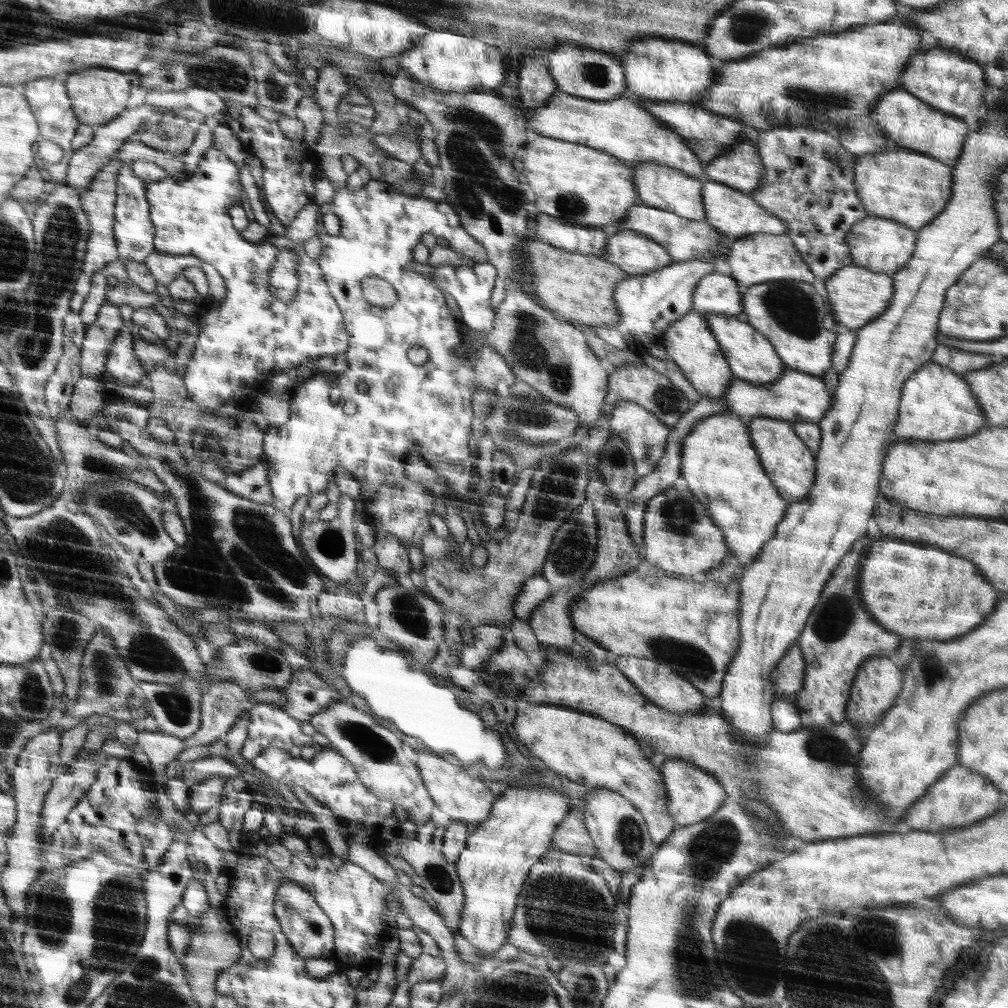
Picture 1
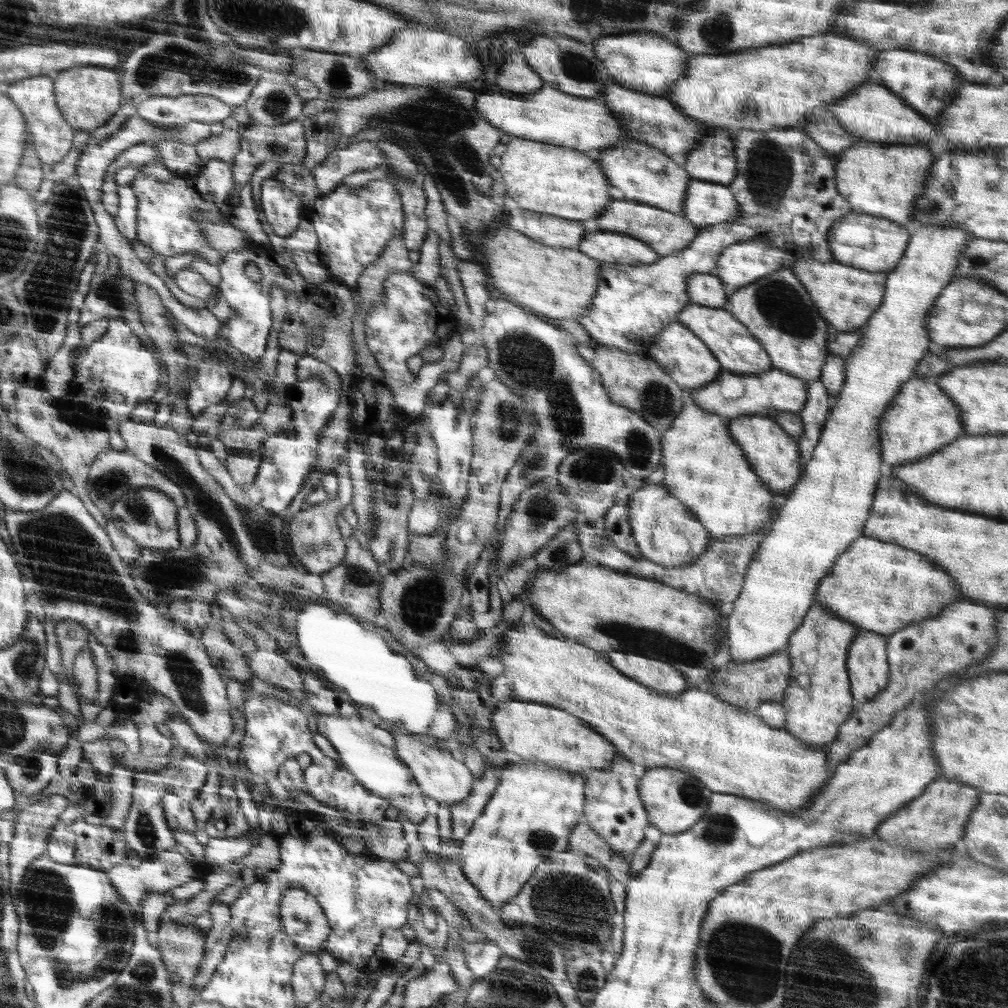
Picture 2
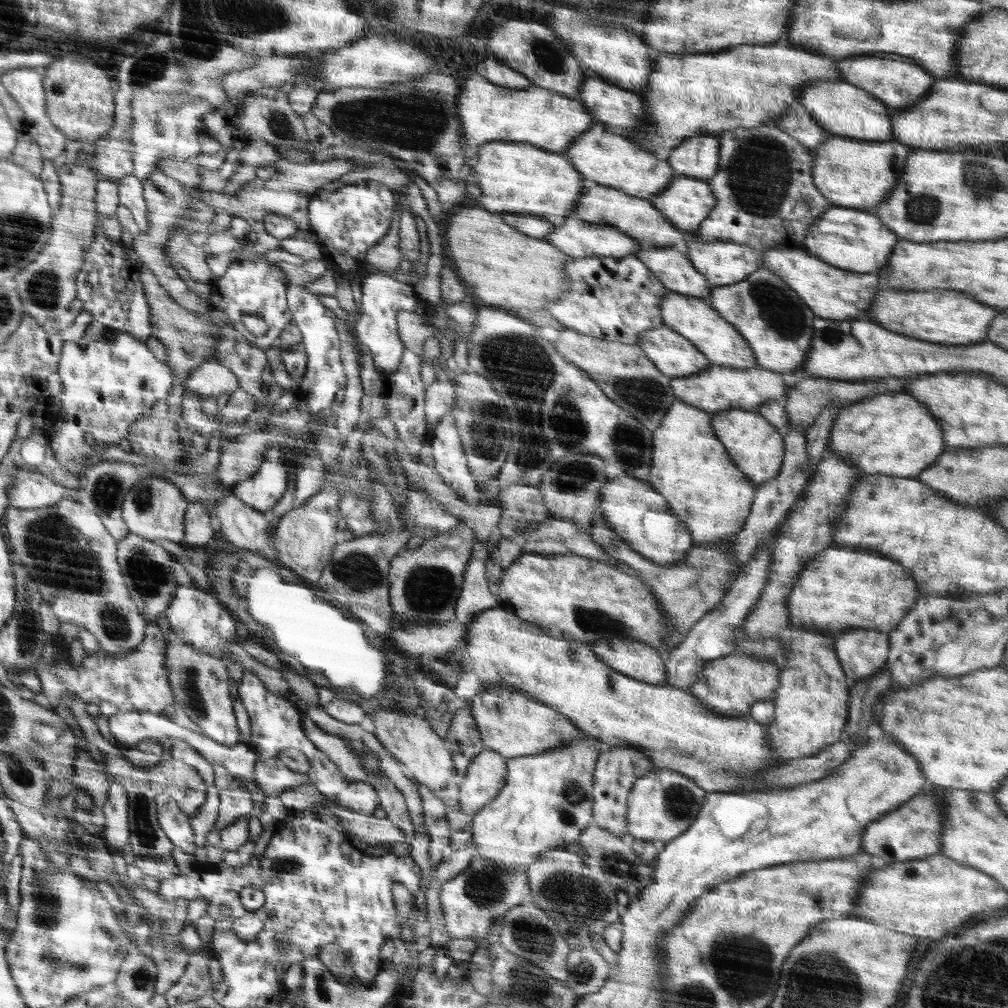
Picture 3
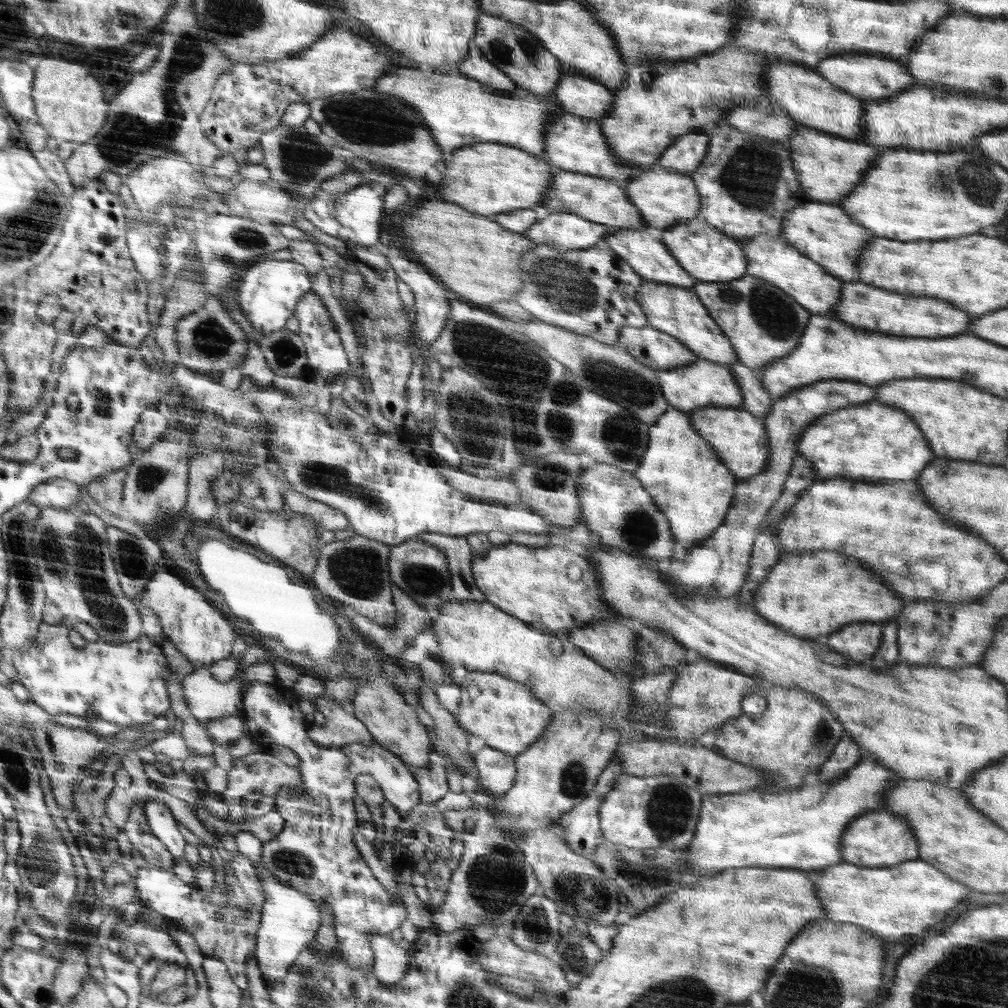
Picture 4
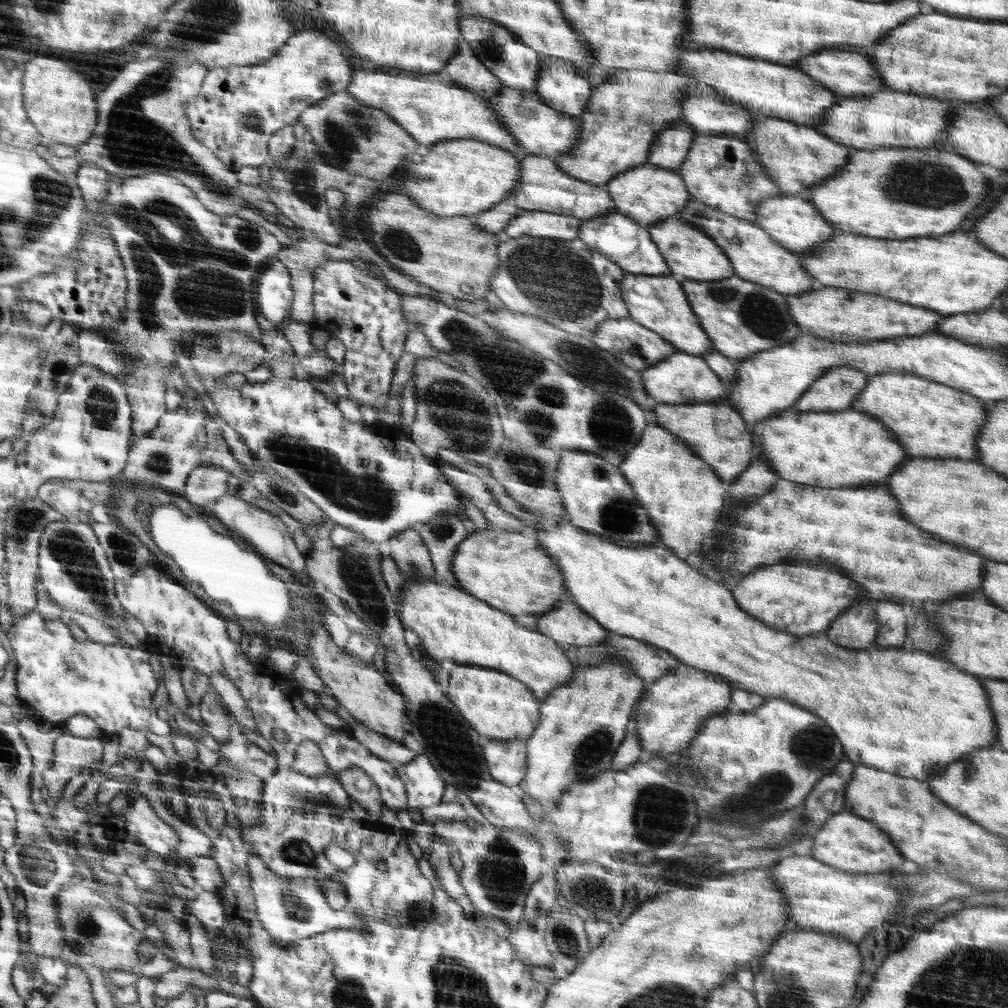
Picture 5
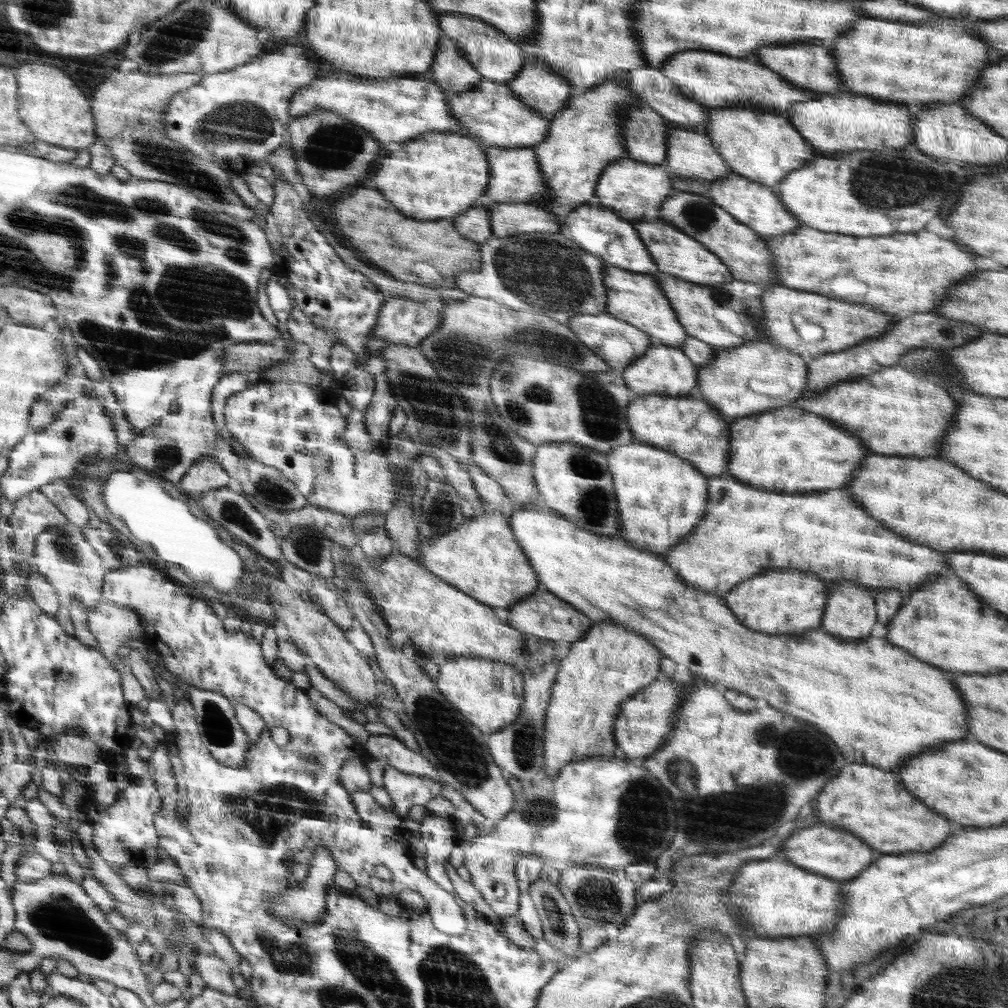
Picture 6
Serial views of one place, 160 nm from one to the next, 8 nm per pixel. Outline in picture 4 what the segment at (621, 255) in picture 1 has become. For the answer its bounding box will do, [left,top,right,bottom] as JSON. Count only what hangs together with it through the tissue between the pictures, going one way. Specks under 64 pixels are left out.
[523,212,612,251]

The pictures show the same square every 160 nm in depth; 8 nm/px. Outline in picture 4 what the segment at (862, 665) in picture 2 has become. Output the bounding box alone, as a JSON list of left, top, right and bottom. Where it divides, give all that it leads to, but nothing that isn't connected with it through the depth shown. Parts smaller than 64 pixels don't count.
[827,622,882,662]

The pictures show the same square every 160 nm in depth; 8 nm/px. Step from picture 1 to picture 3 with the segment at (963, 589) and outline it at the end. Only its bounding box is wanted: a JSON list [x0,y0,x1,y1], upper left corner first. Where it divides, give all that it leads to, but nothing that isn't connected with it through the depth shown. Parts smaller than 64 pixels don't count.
[787,546,920,637]

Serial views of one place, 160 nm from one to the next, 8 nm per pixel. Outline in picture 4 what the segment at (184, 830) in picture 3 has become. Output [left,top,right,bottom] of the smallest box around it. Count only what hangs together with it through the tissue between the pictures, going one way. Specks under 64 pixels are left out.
[143,801,188,862]

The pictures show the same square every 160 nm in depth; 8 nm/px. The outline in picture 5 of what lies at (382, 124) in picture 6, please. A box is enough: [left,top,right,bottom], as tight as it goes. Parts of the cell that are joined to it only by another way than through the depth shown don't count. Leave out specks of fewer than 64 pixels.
[346,68,530,155]

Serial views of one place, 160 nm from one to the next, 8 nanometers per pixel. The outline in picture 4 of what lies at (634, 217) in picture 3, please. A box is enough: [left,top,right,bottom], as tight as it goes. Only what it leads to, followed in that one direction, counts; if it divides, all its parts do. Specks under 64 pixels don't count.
[543,170,648,229]

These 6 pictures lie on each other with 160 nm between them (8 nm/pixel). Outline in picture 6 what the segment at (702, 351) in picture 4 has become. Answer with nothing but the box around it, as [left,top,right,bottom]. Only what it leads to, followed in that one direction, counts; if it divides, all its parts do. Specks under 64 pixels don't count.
[604,265,690,348]

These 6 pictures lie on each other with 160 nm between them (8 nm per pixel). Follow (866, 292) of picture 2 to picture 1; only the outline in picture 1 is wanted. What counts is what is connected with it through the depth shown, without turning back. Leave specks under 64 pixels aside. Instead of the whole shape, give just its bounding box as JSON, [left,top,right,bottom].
[825,264,893,330]

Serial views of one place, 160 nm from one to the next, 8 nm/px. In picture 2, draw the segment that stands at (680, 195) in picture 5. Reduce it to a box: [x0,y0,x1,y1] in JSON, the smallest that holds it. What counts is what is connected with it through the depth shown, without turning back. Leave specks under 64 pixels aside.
[684,180,742,227]

